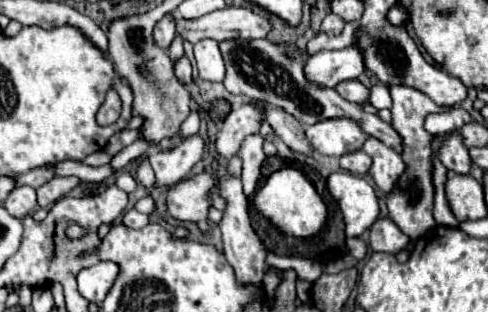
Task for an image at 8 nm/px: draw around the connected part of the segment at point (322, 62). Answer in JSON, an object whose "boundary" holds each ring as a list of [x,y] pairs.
{"boundary":[[[356,45],[342,51],[318,51],[304,65],[304,75],[318,87],[334,89],[338,83],[364,73],[362,53]]]}

